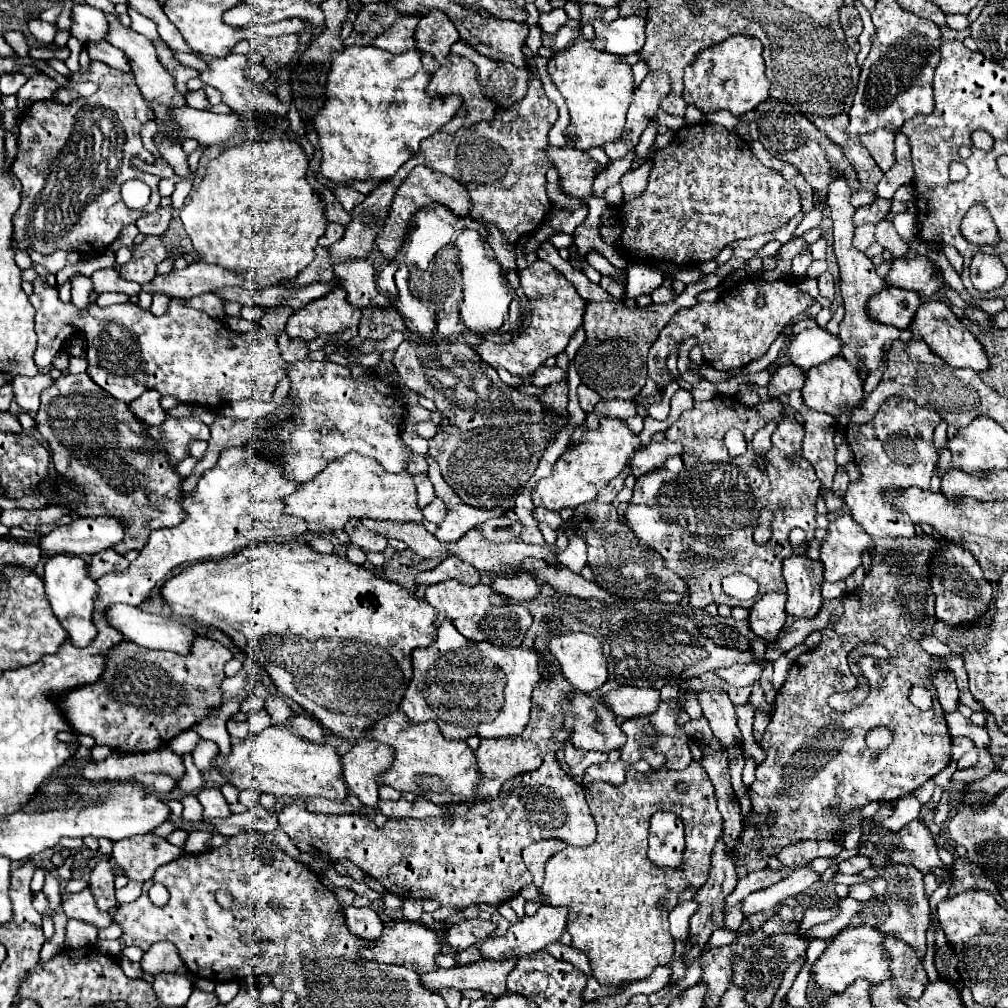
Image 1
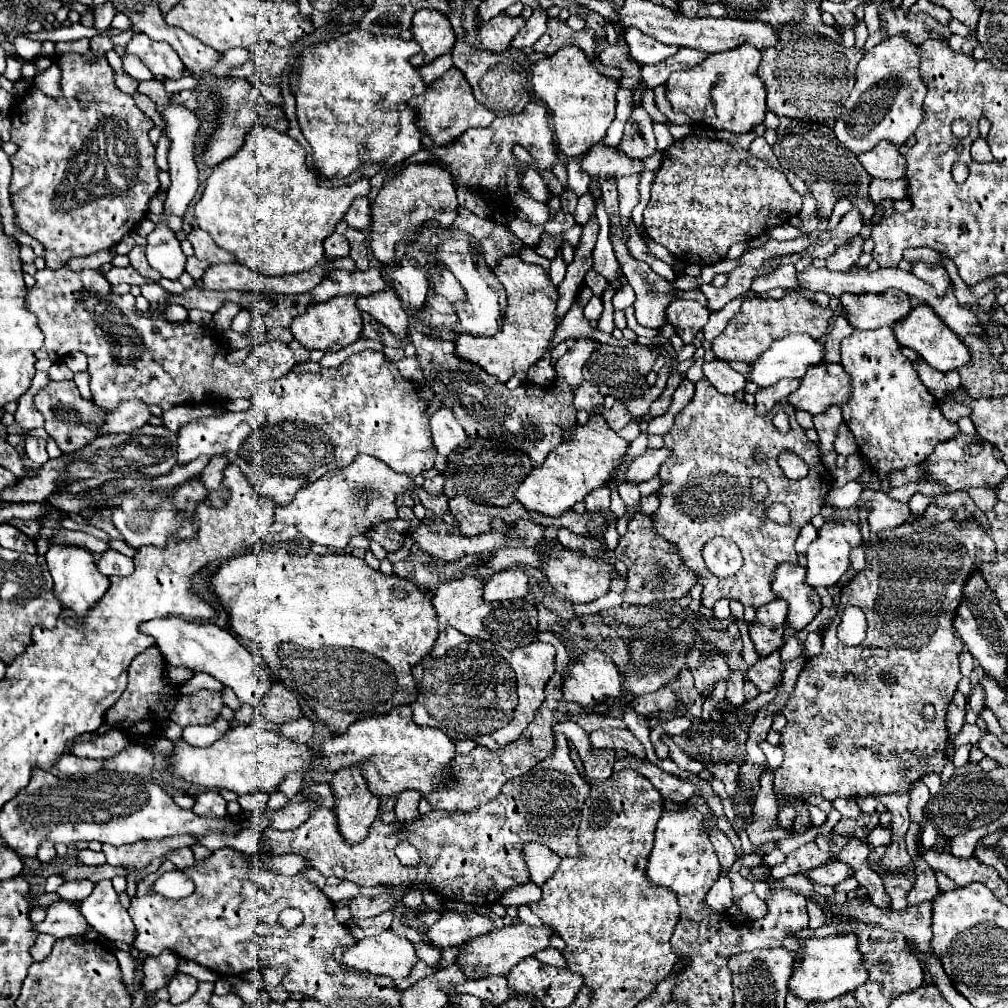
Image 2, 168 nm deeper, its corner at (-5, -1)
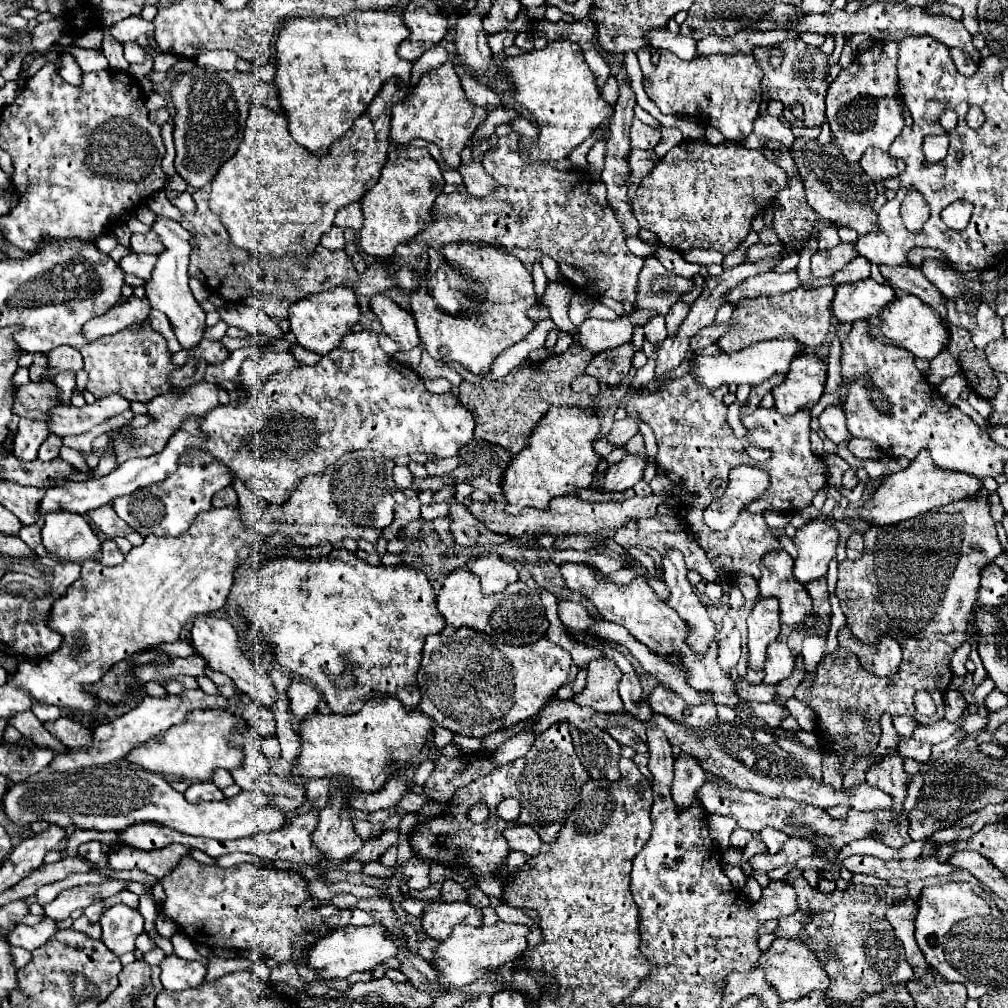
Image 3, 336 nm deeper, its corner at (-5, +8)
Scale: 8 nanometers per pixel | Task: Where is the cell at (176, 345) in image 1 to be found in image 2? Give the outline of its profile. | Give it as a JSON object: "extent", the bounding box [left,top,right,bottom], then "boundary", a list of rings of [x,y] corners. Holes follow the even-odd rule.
{"extent":[26,266,296,412],"boundary":[[[62,266],[58,270],[38,270],[34,274],[36,284],[28,288],[26,292],[26,308],[36,314],[38,326],[44,334],[44,344],[40,350],[34,352],[36,358],[50,358],[52,362],[56,358],[62,358],[70,354],[72,350],[80,350],[88,356],[88,374],[90,374],[90,390],[92,400],[96,406],[104,408],[106,412],[114,410],[118,402],[138,398],[142,402],[156,404],[162,410],[168,410],[172,406],[180,404],[214,404],[214,402],[226,402],[232,398],[246,398],[250,400],[250,394],[254,388],[266,380],[282,378],[292,370],[296,364],[292,350],[278,342],[278,340],[266,340],[264,344],[256,346],[256,350],[248,356],[246,362],[240,366],[228,364],[222,342],[216,342],[216,336],[210,334],[208,328],[196,326],[192,322],[168,322],[168,320],[152,320],[148,316],[140,316],[134,306],[132,294],[116,296],[112,292],[112,284],[104,278],[100,270],[80,270],[74,272],[68,266]]]}

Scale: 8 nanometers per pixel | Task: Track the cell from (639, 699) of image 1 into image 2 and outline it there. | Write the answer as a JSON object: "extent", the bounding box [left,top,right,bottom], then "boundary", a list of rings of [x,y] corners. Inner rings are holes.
{"extent":[632,686,678,716],"boundary":[[[662,686],[660,690],[656,690],[652,694],[644,694],[644,696],[634,698],[632,708],[642,716],[670,714],[670,712],[674,712],[678,708],[678,698],[668,686]]]}

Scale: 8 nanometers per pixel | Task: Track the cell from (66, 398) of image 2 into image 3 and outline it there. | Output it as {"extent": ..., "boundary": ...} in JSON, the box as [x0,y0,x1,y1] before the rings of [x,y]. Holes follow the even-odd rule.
{"extent":[14,381,60,419],"boundary":[[[38,381],[28,383],[24,387],[16,387],[14,399],[14,413],[28,419],[42,419],[50,413],[52,407],[60,403],[60,389],[52,381]]]}

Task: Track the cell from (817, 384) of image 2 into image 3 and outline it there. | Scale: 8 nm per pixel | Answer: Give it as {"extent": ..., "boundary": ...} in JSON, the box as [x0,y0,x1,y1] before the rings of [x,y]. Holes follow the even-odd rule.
{"extent":[772,353,826,415],"boundary":[[[802,353],[792,361],[786,381],[772,389],[776,401],[774,407],[782,415],[812,409],[822,397],[824,387],[826,387],[826,363],[818,355]]]}

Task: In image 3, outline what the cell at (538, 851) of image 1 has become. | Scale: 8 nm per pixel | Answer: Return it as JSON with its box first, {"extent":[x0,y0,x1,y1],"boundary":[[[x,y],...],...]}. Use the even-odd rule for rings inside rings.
{"extent":[504,825,542,859],"boundary":[[[514,825],[504,831],[504,837],[514,851],[522,851],[528,859],[538,855],[538,849],[542,847],[542,839],[538,833],[528,825]]]}

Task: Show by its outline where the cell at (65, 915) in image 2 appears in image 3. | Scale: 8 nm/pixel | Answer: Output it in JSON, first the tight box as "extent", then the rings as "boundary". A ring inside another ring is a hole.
{"extent":[8,917,58,951],"boundary":[[[44,917],[40,923],[36,925],[16,925],[14,931],[8,935],[8,941],[12,945],[20,945],[26,947],[28,951],[44,945],[50,937],[54,937],[54,933],[58,933],[58,921]]]}

